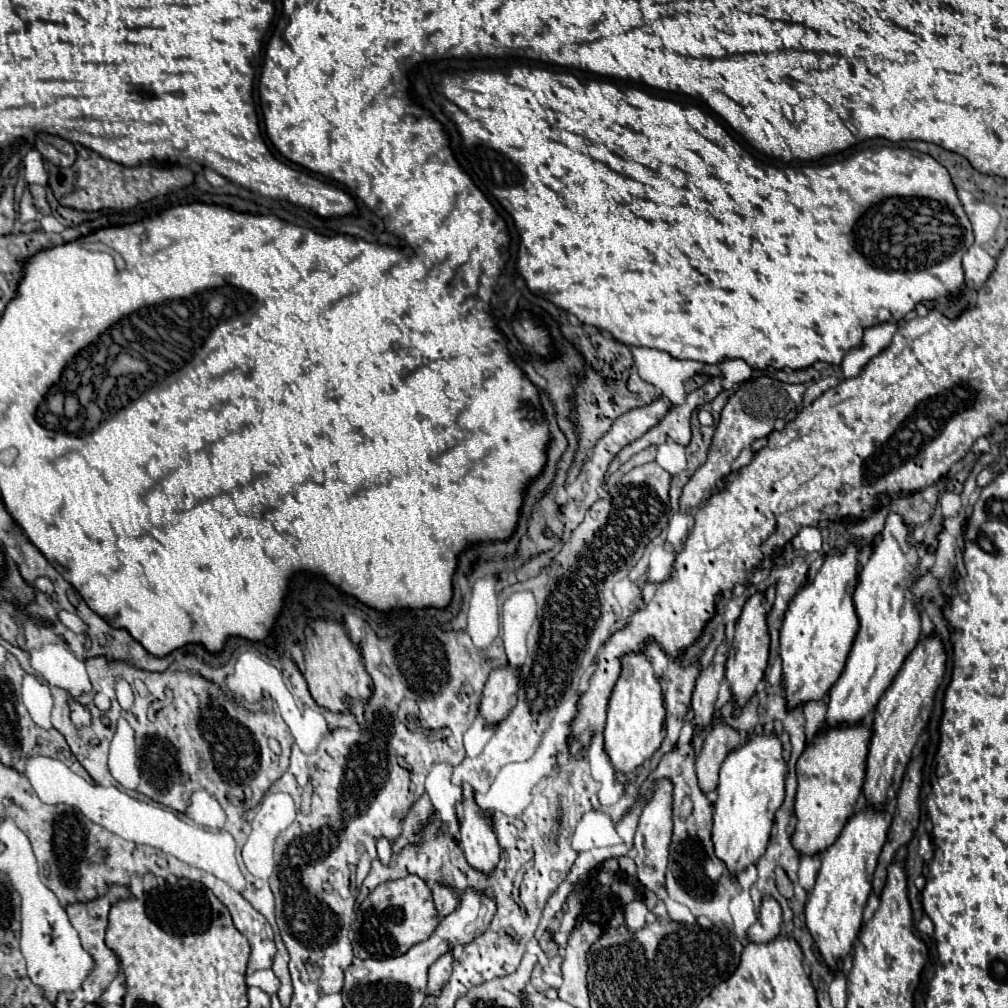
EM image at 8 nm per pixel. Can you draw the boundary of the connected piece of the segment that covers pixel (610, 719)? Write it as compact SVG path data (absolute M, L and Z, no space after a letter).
M643 653L625 655L621 677L607 705L607 723L603 731L605 753L609 757L611 767L615 769L615 777L619 783L625 785L629 781L629 773L641 767L659 749L665 737L663 719L665 719L665 709L661 699L661 687L659 681L653 677L651 663Z

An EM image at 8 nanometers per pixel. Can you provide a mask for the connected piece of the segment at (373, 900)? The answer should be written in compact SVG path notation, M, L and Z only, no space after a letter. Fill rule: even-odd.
M417 875L381 883L357 909L357 939L353 951L359 959L403 955L411 945L425 941L437 927L439 917L429 887Z

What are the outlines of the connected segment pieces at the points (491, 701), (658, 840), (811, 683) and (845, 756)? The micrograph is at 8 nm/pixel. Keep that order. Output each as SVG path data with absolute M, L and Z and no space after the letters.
M501 667L489 675L479 701L479 713L487 725L499 725L505 721L517 703L517 689L519 683L515 669Z
M661 779L655 785L653 799L645 803L645 809L639 819L639 827L635 833L635 865L637 865L637 879L651 891L663 889L665 887L665 869L667 869L667 859L669 859L669 843L671 843L671 783Z
M849 545L843 553L825 557L817 577L797 591L785 611L779 655L783 661L787 709L803 707L809 701L821 701L845 667L847 653L859 627L851 599L853 587L857 585L857 555L859 549Z
M841 725L821 729L797 761L797 795L795 795L795 833L791 837L799 855L819 855L835 843L845 823L853 817L865 779L865 761L871 731L863 725Z

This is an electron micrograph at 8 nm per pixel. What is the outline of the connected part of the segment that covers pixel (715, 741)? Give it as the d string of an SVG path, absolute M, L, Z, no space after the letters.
M715 725L703 743L703 749L697 755L697 779L701 791L707 795L709 791L715 791L717 779L719 779L719 769L725 757L733 751L739 749L745 743L741 733L733 731L727 725Z

